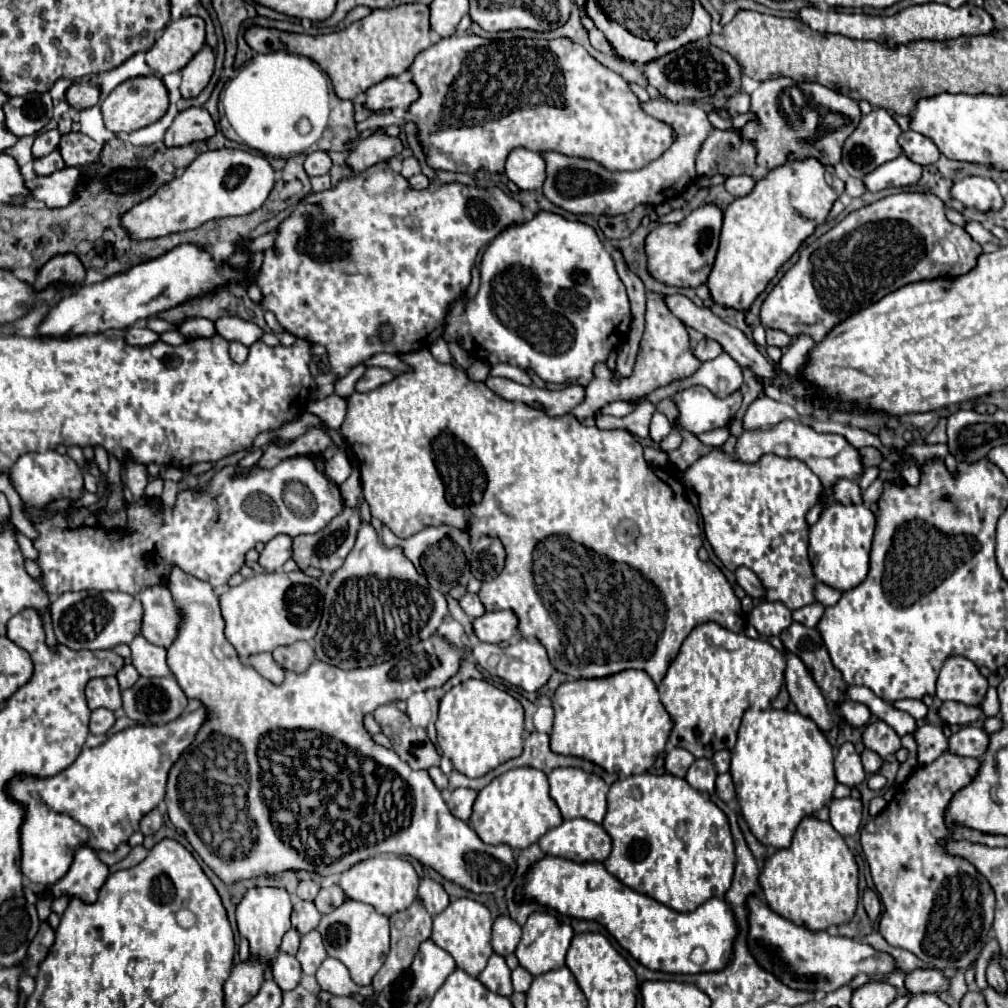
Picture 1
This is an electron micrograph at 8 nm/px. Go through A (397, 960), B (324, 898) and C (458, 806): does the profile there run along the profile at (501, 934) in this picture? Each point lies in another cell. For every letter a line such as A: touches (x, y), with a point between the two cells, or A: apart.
A: apart
B: apart
C: apart

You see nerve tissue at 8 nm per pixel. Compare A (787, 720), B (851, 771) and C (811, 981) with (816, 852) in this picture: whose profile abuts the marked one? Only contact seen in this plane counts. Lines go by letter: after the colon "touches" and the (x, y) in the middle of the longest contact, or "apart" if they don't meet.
A: touches (793, 833)
B: apart
C: touches (787, 918)

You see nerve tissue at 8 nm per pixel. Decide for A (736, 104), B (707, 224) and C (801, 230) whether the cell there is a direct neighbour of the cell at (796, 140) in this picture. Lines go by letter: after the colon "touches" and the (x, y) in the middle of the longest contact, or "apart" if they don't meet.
A: touches (750, 100)
B: apart
C: touches (814, 157)

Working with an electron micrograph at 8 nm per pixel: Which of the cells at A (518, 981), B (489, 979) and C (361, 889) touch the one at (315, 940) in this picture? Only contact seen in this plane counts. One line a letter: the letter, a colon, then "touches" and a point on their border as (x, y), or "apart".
A: apart
B: apart
C: apart

